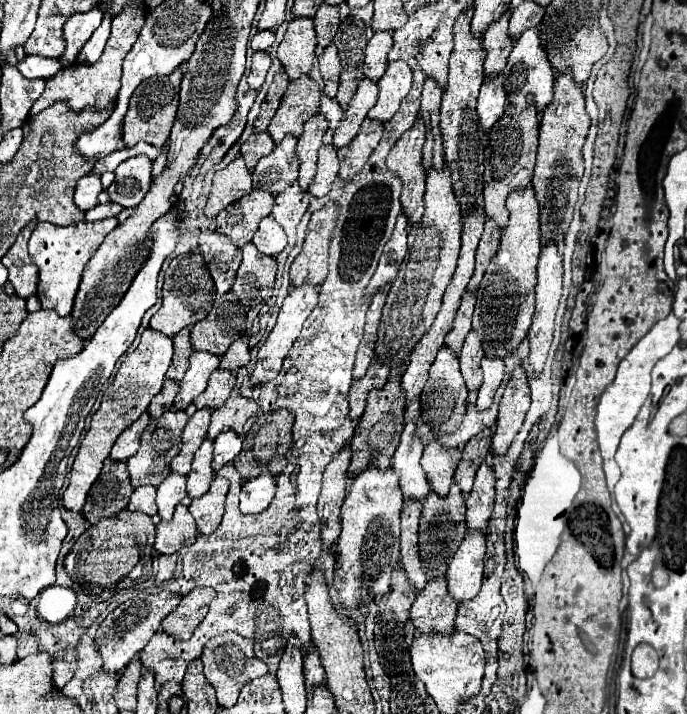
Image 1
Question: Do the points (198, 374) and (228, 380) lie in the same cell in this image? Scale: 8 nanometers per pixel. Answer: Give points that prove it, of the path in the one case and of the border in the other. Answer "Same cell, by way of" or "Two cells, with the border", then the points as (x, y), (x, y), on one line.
Two cells, with the border (193, 403), (194, 399), (198, 397), (200, 393), (203, 393), (206, 390), (210, 375), (214, 371), (216, 371), (216, 369), (219, 368)

